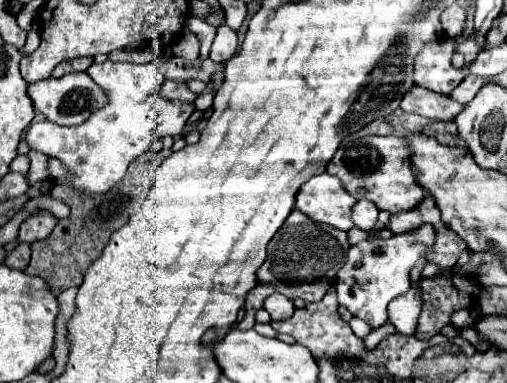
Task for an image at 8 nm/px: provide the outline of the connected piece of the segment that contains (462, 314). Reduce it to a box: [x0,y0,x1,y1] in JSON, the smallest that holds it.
[452,309,474,328]

